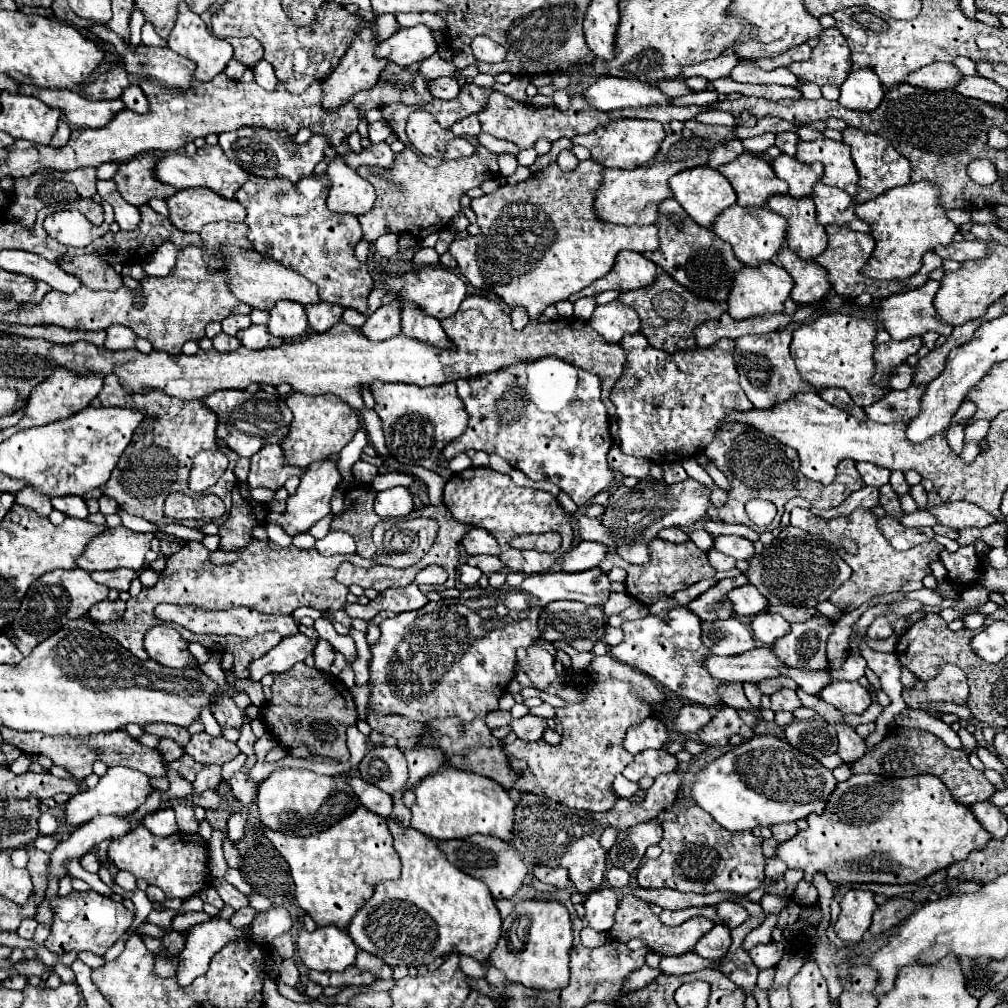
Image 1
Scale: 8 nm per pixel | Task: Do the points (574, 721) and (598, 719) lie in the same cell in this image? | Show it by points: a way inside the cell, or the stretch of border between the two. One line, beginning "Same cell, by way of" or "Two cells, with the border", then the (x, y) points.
Same cell, by way of (585, 727)

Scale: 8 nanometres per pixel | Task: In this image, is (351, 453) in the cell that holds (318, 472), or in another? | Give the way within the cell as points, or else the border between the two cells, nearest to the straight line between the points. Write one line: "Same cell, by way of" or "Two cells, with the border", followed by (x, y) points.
Two cells, with the border (336, 458), (338, 461), (337, 467), (339, 471), (341, 471), (341, 475), (343, 475), (344, 481)

